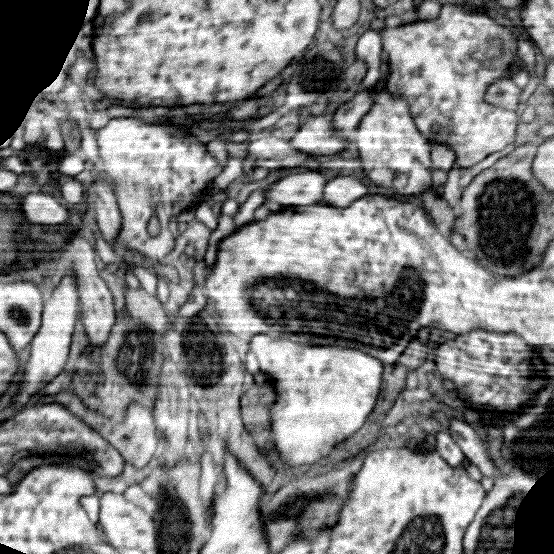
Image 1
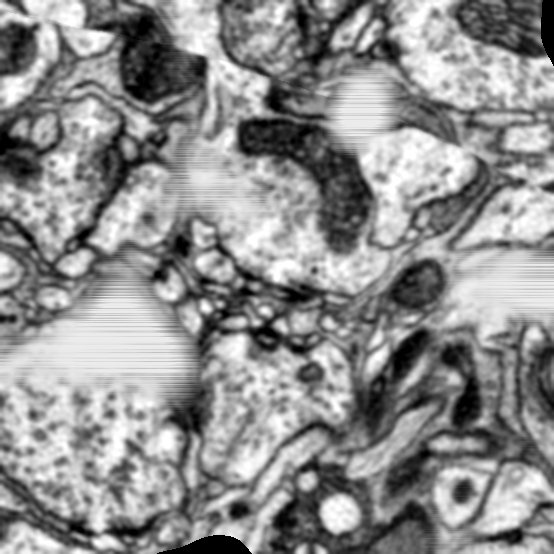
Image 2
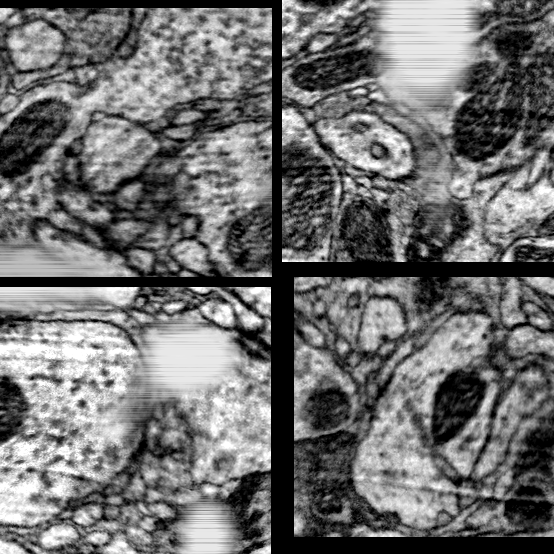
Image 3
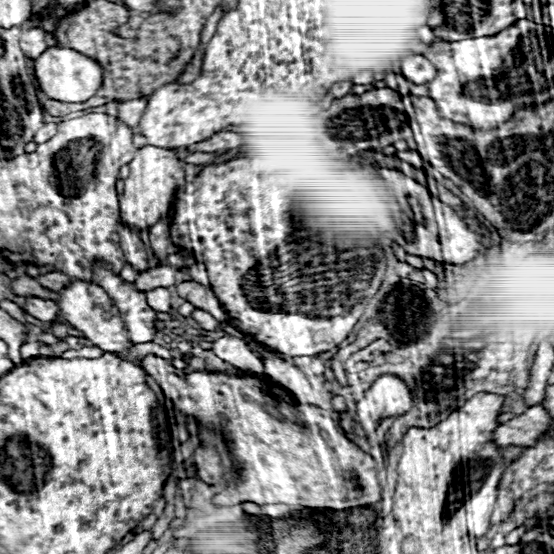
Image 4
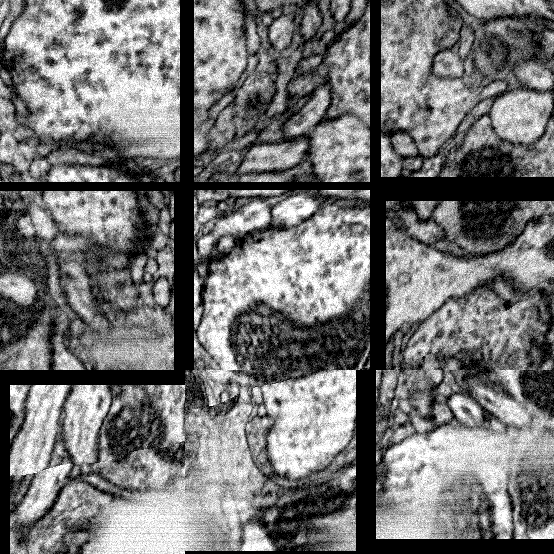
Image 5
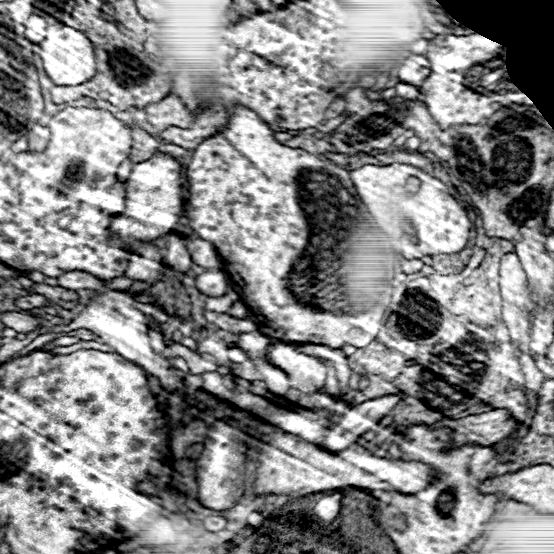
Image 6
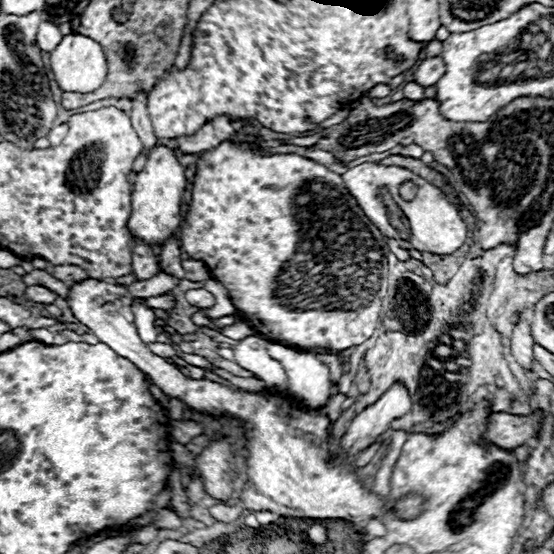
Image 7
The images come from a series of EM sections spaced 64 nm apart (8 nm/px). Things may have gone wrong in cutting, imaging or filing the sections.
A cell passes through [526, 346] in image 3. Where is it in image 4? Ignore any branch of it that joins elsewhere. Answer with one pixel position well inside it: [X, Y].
[524, 429]

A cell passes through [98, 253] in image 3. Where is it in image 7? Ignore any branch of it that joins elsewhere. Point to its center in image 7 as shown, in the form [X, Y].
[145, 318]

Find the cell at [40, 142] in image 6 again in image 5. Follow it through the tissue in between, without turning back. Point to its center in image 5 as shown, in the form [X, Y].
[446, 64]

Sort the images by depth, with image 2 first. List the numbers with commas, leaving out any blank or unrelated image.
2, 1, 5, 6, 7, 4, 3

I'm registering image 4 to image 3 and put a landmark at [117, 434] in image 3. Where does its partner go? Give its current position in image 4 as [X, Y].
[143, 467]

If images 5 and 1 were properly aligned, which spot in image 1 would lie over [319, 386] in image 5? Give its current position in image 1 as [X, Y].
[333, 364]

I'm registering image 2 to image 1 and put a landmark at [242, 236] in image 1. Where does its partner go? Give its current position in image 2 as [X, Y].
[285, 285]

